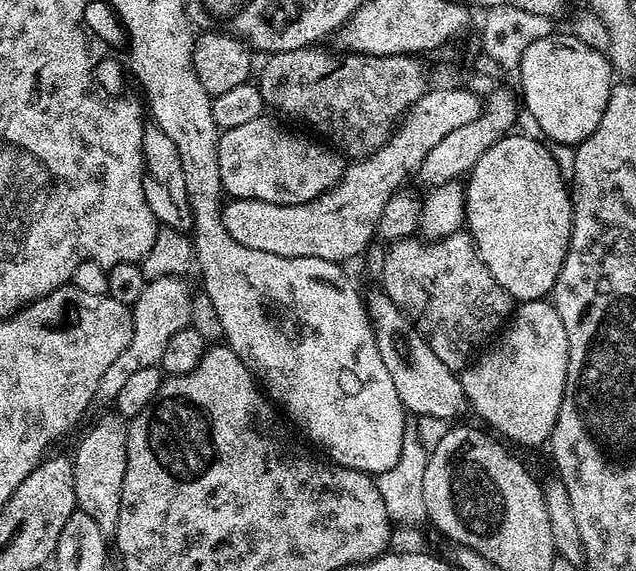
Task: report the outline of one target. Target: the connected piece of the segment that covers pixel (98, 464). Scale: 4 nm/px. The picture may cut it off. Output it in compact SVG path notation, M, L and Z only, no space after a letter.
M115 412L104 414L84 435L71 455L74 468L76 505L86 516L94 516L104 535L116 532L116 521L122 504L122 480L126 480L126 444L128 427L125 419Z

